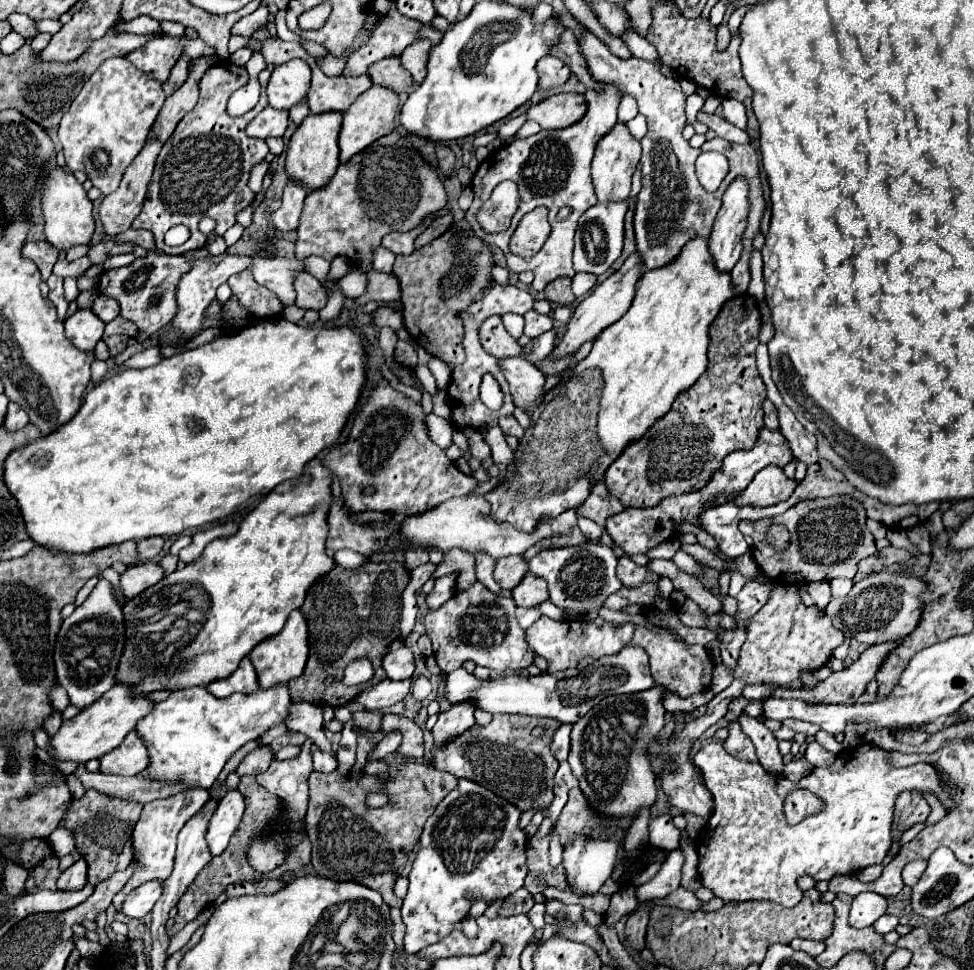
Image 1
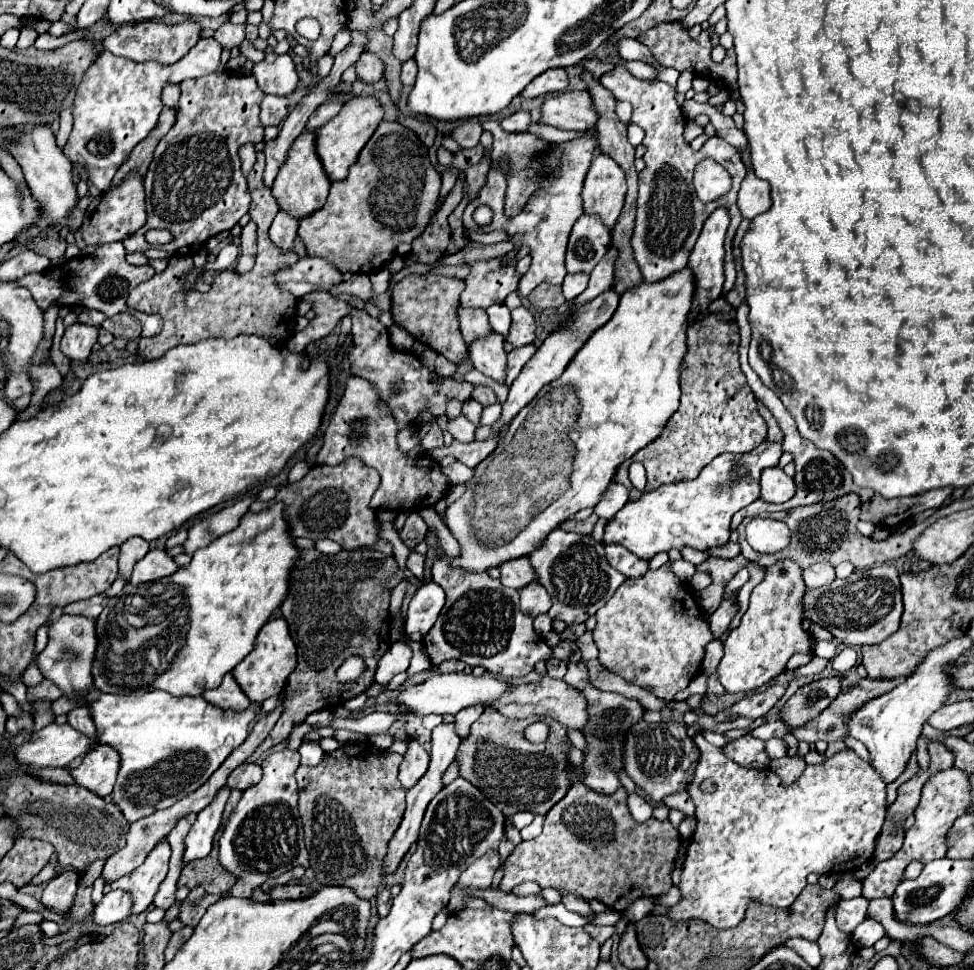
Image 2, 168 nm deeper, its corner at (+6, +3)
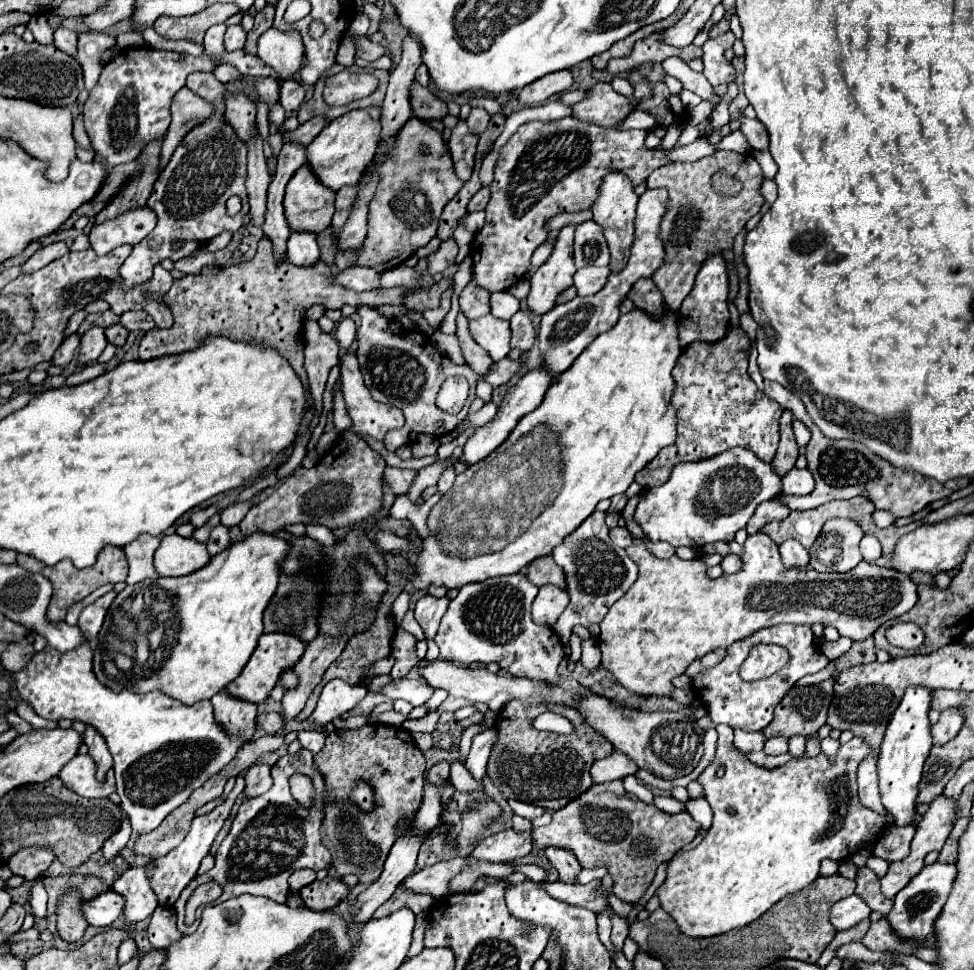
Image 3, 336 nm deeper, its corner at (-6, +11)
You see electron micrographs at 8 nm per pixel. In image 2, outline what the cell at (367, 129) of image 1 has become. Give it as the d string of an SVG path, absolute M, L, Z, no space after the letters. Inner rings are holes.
M356 95L352 101L346 101L344 107L336 117L332 117L324 127L318 129L316 137L316 153L324 165L324 171L328 169L330 181L344 179L348 173L348 167L356 161L362 147L368 143L372 133L378 129L380 121L384 117L382 103L374 95Z

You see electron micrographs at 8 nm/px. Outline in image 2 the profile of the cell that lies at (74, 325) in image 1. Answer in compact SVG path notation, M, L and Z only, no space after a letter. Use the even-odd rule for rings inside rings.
M72 323L70 327L66 327L64 337L60 341L60 351L70 357L70 361L86 361L90 357L92 345L98 339L98 327L90 327L90 325L80 325L80 323Z

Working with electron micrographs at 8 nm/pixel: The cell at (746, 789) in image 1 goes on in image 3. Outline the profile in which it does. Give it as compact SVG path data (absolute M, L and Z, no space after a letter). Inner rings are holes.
M718 725L718 751L714 763L698 777L704 785L706 799L714 811L714 823L704 841L690 849L680 851L666 867L666 879L656 889L660 907L676 921L680 933L688 937L714 937L736 927L746 927L766 913L784 895L796 893L808 887L820 869L822 859L848 859L852 857L864 841L884 827L884 817L862 807L856 789L856 769L858 763L868 755L868 745L864 739L854 737L846 745L840 745L834 763L820 753L816 757L792 757L788 763L776 769L764 769L752 765L742 757L740 751L732 749L732 727ZM724 765L726 773L722 779L716 777L716 767ZM728 807L736 807L736 815L728 815Z

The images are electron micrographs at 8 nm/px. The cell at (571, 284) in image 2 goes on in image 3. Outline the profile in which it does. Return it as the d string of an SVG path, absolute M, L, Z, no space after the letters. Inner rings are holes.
M582 267L574 275L574 287L578 289L580 297L594 295L606 285L608 275L610 275L608 267Z

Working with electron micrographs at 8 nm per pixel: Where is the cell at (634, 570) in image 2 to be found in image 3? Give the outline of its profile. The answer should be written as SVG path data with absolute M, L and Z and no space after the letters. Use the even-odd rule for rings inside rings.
M614 527L614 529L610 529L610 539L612 539L614 545L618 545L622 549L626 549L632 543L632 535L630 535L630 531L626 527Z

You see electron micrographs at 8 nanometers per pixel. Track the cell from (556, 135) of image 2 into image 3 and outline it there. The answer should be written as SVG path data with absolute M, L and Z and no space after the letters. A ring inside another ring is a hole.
M634 109L634 111L624 119L624 123L622 123L620 127L622 127L622 129L632 129L632 127L636 127L636 129L646 129L646 131L650 131L650 129L656 127L656 119L654 119L650 113L644 113L644 111L640 111L640 109Z

